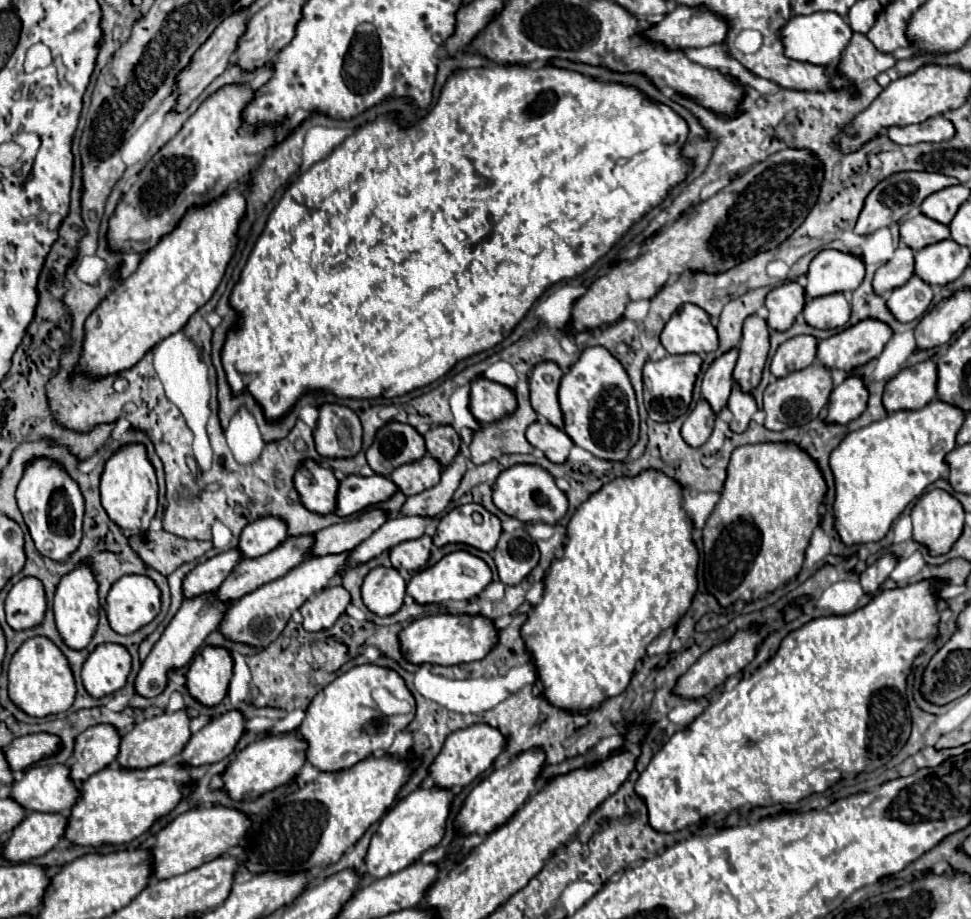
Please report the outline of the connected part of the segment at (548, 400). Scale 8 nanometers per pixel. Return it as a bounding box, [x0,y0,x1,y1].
[529,362,563,428]

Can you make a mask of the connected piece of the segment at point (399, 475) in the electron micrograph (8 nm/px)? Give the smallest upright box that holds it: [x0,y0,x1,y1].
[389,456,441,496]

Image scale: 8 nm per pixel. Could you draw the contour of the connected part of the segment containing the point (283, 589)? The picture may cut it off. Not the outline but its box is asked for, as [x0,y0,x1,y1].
[217,552,347,648]

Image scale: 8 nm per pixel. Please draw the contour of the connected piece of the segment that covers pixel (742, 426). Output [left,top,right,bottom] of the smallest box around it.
[727,384,757,434]

